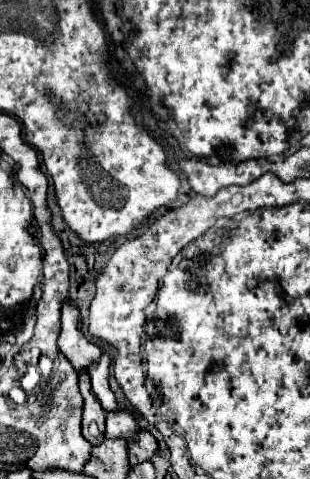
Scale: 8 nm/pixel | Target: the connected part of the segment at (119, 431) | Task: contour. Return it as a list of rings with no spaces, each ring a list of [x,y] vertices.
[[[122,409],[106,411],[106,437],[124,437],[130,439],[138,431],[134,417]]]

